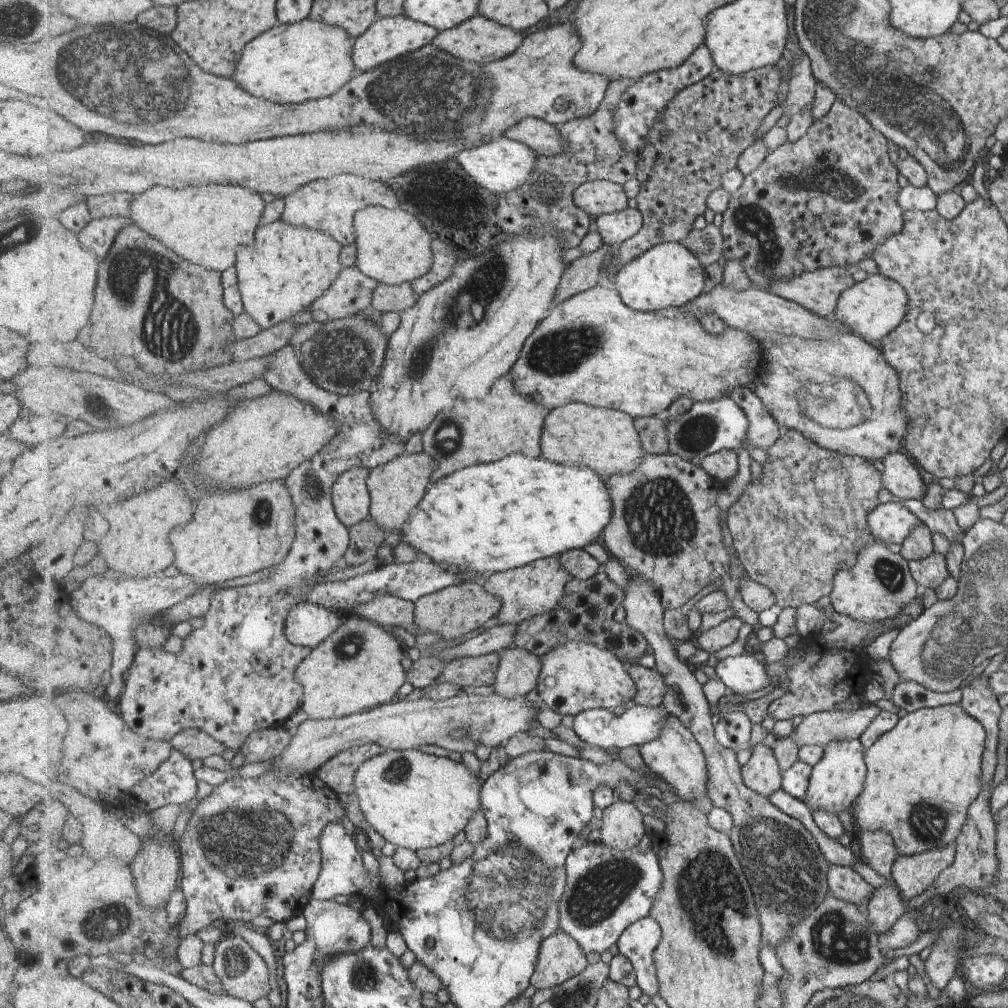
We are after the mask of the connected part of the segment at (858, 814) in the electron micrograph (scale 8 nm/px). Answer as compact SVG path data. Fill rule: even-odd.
M960 703L925 707L898 718L895 726L867 749L868 775L865 788L853 806L855 822L863 831L886 830L894 841L897 856L947 846L957 839L970 804L982 790L981 764L985 740L982 724L969 716Z

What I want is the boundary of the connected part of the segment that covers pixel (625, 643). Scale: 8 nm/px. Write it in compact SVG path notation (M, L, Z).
M603 569L589 580L571 578L566 586L566 594L563 595L555 610L524 620L519 624L520 630L513 646L529 646L530 649L540 651L544 655L557 648L558 645L577 639L611 650L629 668L631 665L624 660L631 660L631 658L638 660L643 652L650 652L650 644L642 632L630 627L627 622L615 622L613 614L619 606L622 606L622 600L625 599L625 590Z

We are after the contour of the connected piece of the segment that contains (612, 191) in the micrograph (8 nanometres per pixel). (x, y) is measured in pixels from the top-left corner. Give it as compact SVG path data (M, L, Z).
M601 178L583 183L573 193L573 202L589 216L600 217L624 211L629 197L622 184Z

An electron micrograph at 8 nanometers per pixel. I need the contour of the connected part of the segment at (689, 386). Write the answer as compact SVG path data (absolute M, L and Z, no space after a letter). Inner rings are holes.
M605 282L595 285L589 290L580 292L565 302L557 305L557 308L535 329L535 332L527 338L521 354L510 370L509 376L515 380L516 387L528 397L535 398L537 402L543 403L551 410L564 407L571 403L587 403L596 407L606 409L617 409L628 412L634 418L657 417L666 415L668 408L681 397L689 397L694 402L716 401L724 399L737 387L752 387L754 379L758 376L758 370L762 364L762 346L757 341L759 338L746 330L726 326L719 334L713 334L706 329L697 315L687 312L681 307L667 307L653 312L635 310L628 307L621 293L615 285Z

